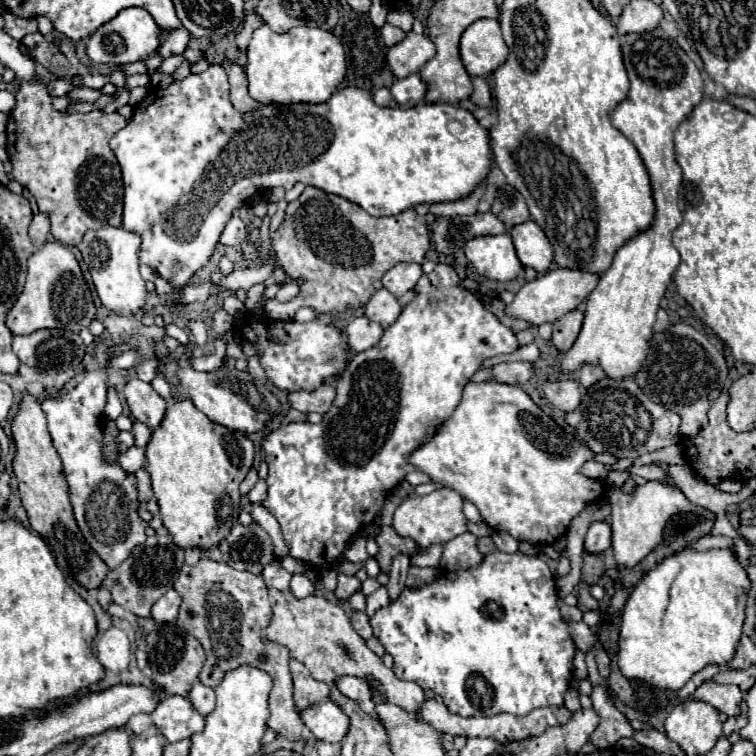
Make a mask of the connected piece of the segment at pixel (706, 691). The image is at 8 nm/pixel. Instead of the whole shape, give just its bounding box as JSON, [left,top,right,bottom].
[692,680,744,716]

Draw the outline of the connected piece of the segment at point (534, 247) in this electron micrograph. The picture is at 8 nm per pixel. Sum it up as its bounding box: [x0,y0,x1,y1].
[510,220,552,274]

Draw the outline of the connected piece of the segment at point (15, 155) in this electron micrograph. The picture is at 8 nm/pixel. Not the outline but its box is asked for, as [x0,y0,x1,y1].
[6,80,128,246]

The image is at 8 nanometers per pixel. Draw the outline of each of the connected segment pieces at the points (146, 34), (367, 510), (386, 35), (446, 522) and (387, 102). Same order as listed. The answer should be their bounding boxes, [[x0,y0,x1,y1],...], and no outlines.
[[86,8,160,64],[262,264,518,570],[382,24,404,48],[394,488,466,548],[374,88,398,106]]

